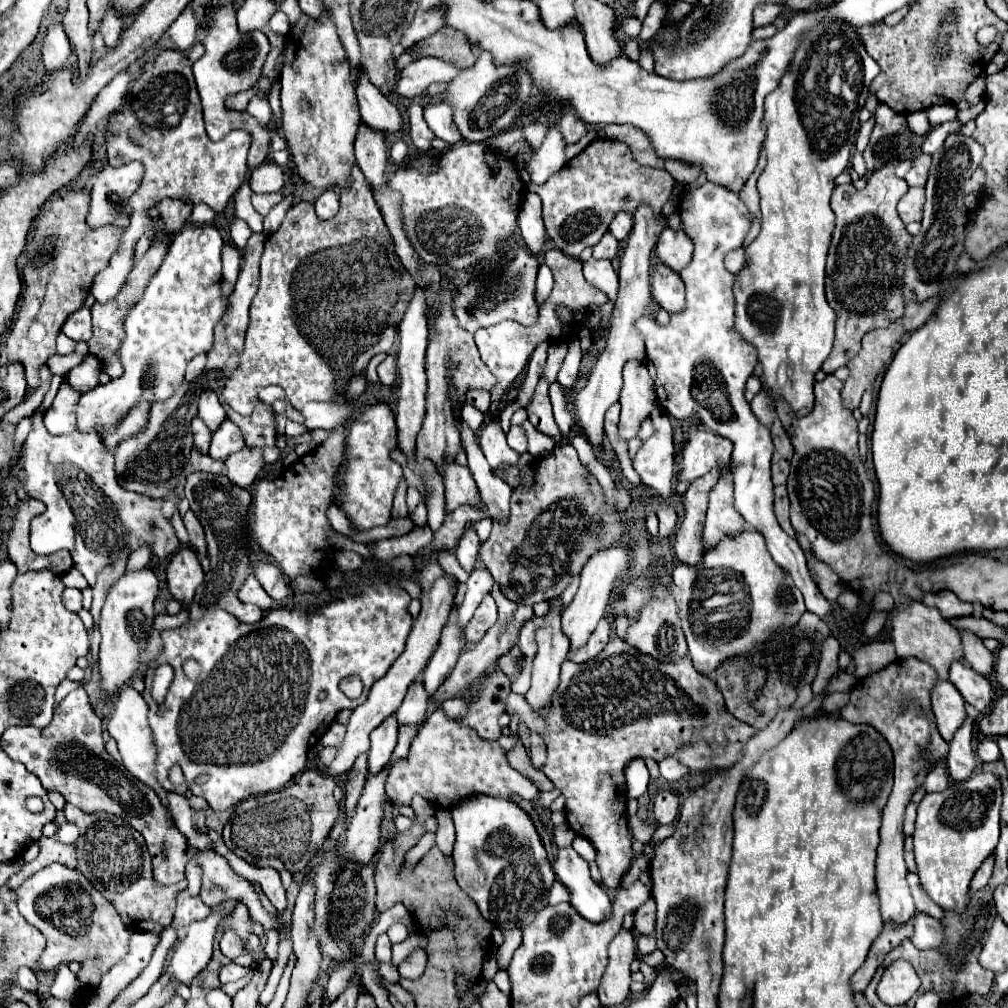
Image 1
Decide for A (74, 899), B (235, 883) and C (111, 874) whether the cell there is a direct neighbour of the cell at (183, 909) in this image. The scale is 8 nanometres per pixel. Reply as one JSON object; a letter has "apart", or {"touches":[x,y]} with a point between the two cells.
{"A":"apart","B":{"touches":[202,900]},"C":{"touches":[174,904]}}

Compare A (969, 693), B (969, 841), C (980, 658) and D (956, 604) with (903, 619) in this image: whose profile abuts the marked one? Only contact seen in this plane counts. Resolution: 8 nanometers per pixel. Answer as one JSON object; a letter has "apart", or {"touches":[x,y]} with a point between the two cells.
{"A":{"touches":[952,664]},"B":"apart","C":{"touches":[962,646]},"D":{"touches":[935,609]}}

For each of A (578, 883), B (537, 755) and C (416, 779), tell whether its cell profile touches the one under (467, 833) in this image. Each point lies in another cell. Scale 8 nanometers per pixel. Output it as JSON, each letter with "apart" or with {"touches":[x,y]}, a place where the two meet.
{"A":{"touches":[552,870]},"B":"apart","C":{"touches":[482,794]}}

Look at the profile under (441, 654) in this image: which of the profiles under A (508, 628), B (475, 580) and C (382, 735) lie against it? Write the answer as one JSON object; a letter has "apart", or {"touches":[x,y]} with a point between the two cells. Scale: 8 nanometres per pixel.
{"A":{"touches":[450,673]},"B":{"touches":[457,619]},"C":"apart"}

